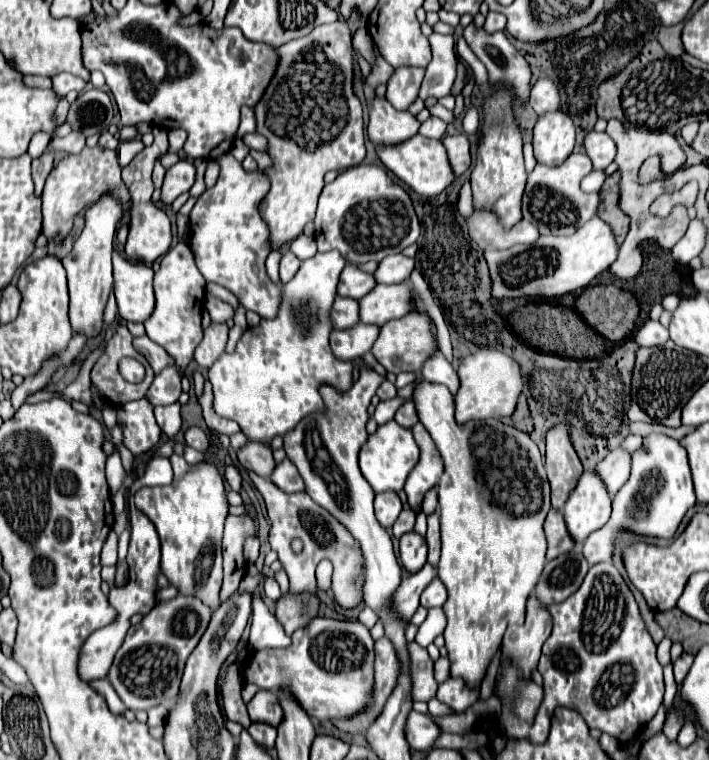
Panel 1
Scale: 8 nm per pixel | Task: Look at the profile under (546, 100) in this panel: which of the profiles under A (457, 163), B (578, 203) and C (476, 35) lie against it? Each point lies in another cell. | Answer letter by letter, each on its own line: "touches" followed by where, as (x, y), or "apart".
A: apart
B: apart
C: touches (529, 90)

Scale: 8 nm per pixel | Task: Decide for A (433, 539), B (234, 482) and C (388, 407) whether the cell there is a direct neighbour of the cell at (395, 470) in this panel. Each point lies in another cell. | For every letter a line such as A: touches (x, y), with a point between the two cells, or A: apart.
A: apart
B: apart
C: touches (385, 422)

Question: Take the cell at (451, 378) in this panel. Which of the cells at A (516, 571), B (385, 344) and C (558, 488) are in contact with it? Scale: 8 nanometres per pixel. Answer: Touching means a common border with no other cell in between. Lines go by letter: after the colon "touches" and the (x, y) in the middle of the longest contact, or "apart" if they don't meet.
A: touches (437, 383)
B: touches (425, 360)
C: apart

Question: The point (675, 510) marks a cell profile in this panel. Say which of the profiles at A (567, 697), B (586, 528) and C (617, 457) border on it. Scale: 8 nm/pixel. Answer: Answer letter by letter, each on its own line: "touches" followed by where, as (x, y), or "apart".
A: touches (599, 562)
B: touches (604, 525)
C: touches (627, 478)

